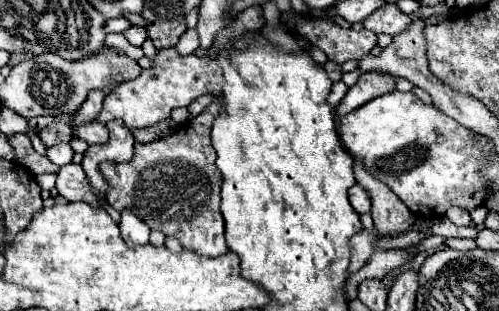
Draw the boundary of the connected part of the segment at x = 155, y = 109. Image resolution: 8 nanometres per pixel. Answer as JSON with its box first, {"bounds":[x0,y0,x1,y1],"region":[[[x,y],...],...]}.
{"bounds":[98,47,222,129],"region":[[[174,47],[160,49],[158,55],[154,57],[154,67],[144,69],[138,79],[124,81],[106,95],[102,115],[98,115],[98,121],[108,123],[112,119],[120,119],[128,129],[150,127],[162,119],[168,119],[172,109],[188,107],[194,99],[208,93],[212,95],[222,93],[222,71],[216,61],[194,55],[180,57]]]}

